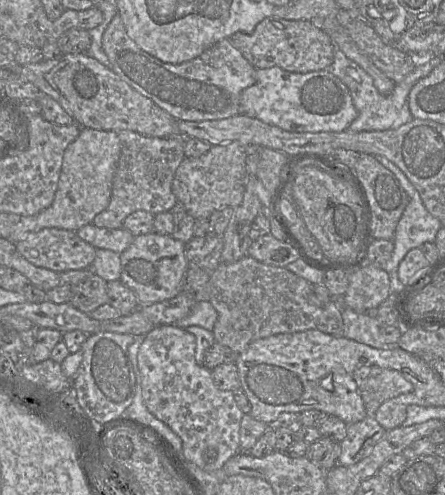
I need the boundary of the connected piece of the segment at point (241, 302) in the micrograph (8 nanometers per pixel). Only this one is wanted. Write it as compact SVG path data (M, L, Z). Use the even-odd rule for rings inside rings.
M247 255L233 263L220 262L210 277L209 301L218 313L212 331L215 342L240 354L252 342L277 334L319 330L335 337L344 337L344 324L339 302L332 298L324 306L315 306L308 301L308 296L313 289L313 284L287 268L266 265Z

